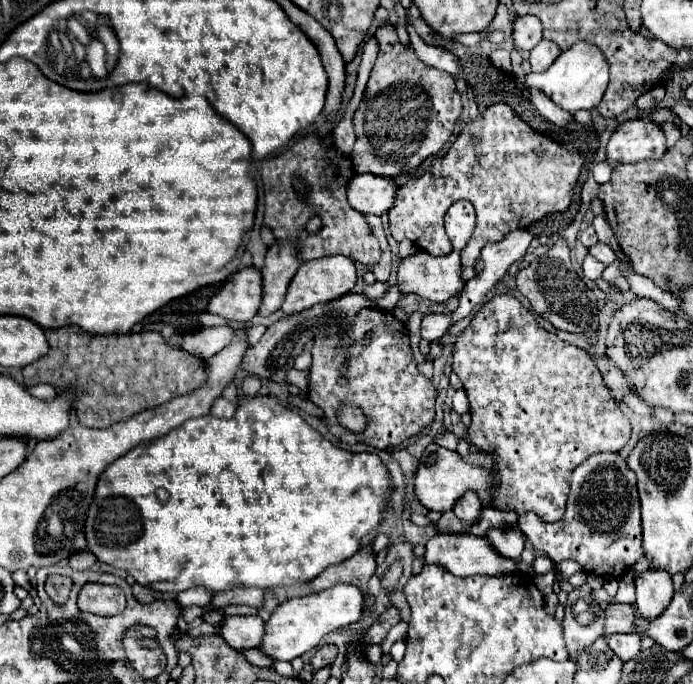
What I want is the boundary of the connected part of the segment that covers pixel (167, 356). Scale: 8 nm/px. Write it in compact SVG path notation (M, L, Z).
M64 326L58 330L46 330L46 338L50 344L50 352L42 360L36 360L34 364L28 364L22 368L24 384L34 386L38 382L46 382L46 384L52 384L58 394L64 392L68 386L74 386L74 392L78 396L74 406L78 412L78 420L84 426L92 426L92 428L110 426L118 420L138 414L140 410L154 408L176 396L192 392L194 388L198 388L202 380L206 380L204 360L200 362L200 358L184 352L182 348L168 346L162 334L158 332L126 334L126 336L90 336L80 328Z

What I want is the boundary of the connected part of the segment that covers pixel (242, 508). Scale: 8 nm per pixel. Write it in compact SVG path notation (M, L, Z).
M254 396L240 400L238 412L232 420L220 420L214 416L190 418L182 426L170 430L168 434L142 446L138 444L136 448L114 460L98 478L94 502L92 508L88 506L84 520L84 536L88 542L88 550L96 556L98 562L122 568L142 586L150 586L160 592L184 592L192 586L206 586L214 592L228 590L234 586L260 586L266 590L280 584L292 586L298 582L314 580L324 568L348 560L354 552L358 552L360 540L382 524L382 516L388 508L386 504L388 494L390 494L388 470L376 454L344 452L336 448L330 440L326 440L320 432L316 432L312 426L308 426L304 418L298 416L294 410L282 406L278 398Z

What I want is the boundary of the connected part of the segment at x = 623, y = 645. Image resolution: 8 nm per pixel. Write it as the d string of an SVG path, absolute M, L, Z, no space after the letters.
M630 632L630 634L612 634L608 638L608 646L614 650L614 654L628 662L630 658L634 658L640 652L640 636Z

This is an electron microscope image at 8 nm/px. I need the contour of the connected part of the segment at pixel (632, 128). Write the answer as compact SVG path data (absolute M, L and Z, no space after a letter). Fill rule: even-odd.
M630 120L620 124L606 146L610 166L632 164L640 160L658 160L666 152L666 136L660 126L648 120Z

